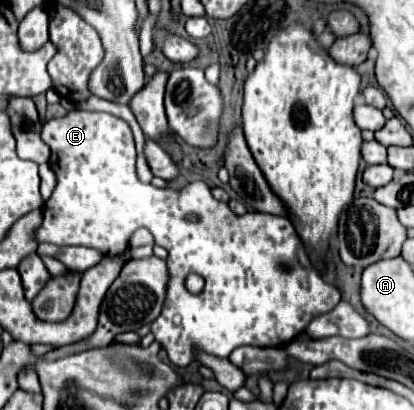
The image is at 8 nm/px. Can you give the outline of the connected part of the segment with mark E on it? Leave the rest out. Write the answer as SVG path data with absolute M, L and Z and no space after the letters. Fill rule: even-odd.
M70 111L68 115L64 117L58 117L58 119L50 119L44 123L42 127L42 137L44 141L48 143L48 147L52 149L52 157L50 157L50 169L56 173L56 179L58 179L58 185L50 197L50 203L46 201L44 209L42 209L42 223L36 227L34 235L36 235L36 241L38 243L52 243L52 245L86 245L86 247L92 247L92 249L98 249L104 257L118 257L118 255L124 255L130 247L130 237L132 233L138 229L138 227L146 227L152 235L154 235L154 241L156 245L164 247L168 251L168 271L170 271L170 283L168 283L168 295L166 295L166 303L164 303L164 309L162 313L158 315L156 321L152 321L150 329L156 337L156 341L166 349L172 365L176 367L188 367L190 363L196 361L196 353L204 351L208 355L214 355L218 359L228 359L228 355L240 347L240 345L256 345L256 347L284 347L288 345L292 339L296 339L304 329L306 329L306 323L310 323L310 319L314 315L320 315L320 313L326 313L330 311L334 305L338 305L340 301L340 291L332 285L328 285L324 279L322 279L322 273L320 269L310 261L310 257L306 255L306 249L292 225L292 221L288 217L278 217L278 215L268 215L268 213L244 213L244 215L236 215L228 203L224 201L218 201L212 197L212 191L210 187L204 183L204 181L192 181L188 183L186 187L182 187L180 191L176 189L158 189L154 185L146 185L138 179L136 175L136 147L134 147L134 137L132 137L132 131L128 127L126 121L110 115L110 113L92 113L92 111ZM190 215L194 215L196 219L192 221ZM190 273L198 273L204 277L206 285L204 285L204 291L198 293L198 295L192 295L190 291L186 291L184 287L184 279L186 275Z

